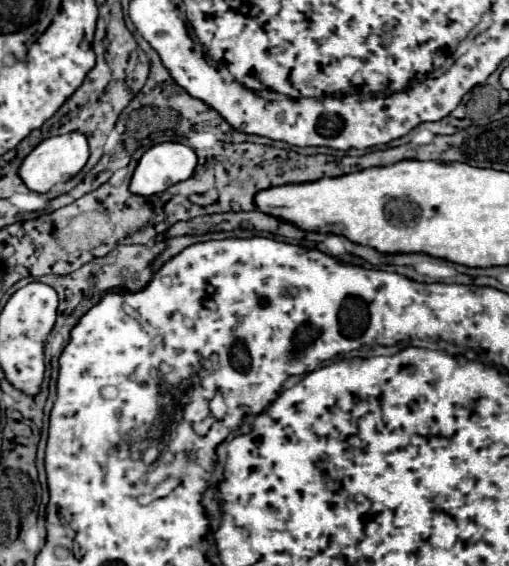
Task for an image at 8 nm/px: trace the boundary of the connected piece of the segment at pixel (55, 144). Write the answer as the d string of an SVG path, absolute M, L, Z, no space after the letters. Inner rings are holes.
M79 131L73 133L65 133L65 135L55 135L45 139L43 143L39 143L23 161L19 175L23 179L23 183L37 193L47 193L53 185L69 181L73 175L77 175L83 165L89 159L89 145L87 145L87 137Z

